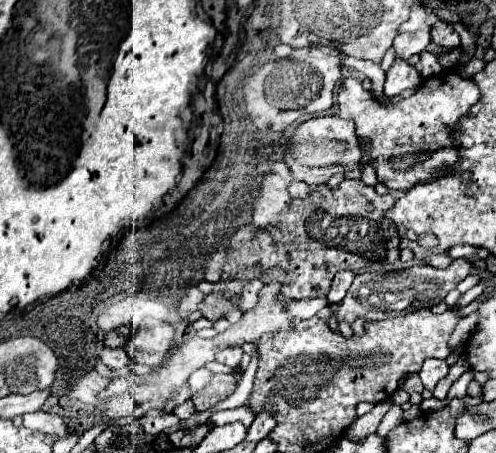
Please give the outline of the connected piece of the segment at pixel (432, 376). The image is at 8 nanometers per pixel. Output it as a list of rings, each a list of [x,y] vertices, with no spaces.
[[[427,359],[419,371],[419,377],[425,385],[425,389],[435,389],[435,385],[439,383],[439,379],[443,379],[449,371],[449,365],[443,359]]]

